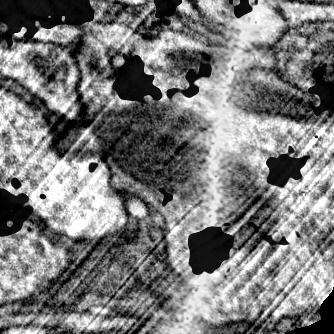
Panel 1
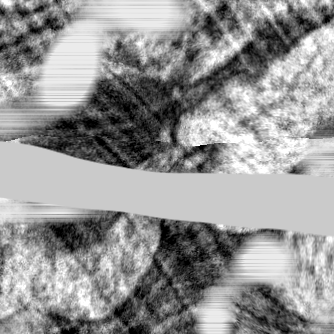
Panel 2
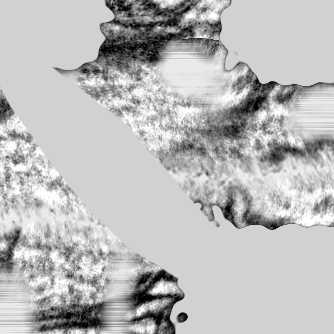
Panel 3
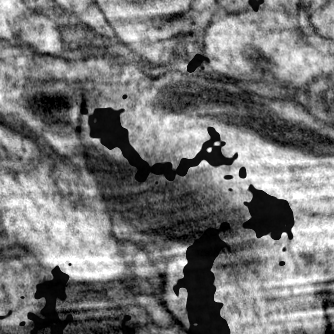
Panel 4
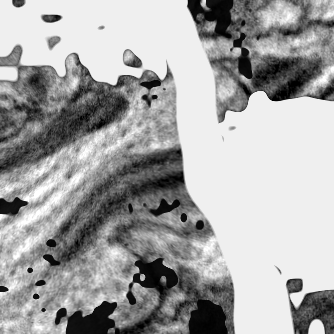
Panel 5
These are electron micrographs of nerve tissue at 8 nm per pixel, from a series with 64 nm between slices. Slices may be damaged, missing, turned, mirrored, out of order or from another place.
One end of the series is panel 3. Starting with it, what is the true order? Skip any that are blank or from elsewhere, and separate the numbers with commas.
3, 5, 4, 1, 2

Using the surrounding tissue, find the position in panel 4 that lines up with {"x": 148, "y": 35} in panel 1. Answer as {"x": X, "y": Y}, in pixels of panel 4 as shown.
{"x": 154, "y": 75}

